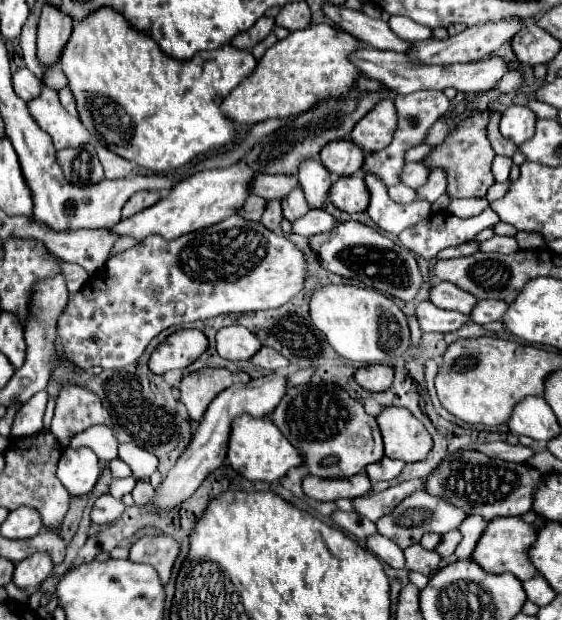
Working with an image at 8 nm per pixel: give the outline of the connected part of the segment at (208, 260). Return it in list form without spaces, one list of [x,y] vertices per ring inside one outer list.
[[[233,215],[217,225],[181,235],[173,241],[147,237],[141,245],[113,255],[103,269],[89,277],[81,291],[69,293],[69,305],[57,319],[57,335],[63,351],[79,369],[85,371],[95,365],[103,369],[123,369],[143,353],[155,335],[171,325],[209,319],[221,313],[275,309],[301,293],[305,281],[307,259],[299,247],[295,247],[285,235],[277,235],[257,221],[245,221],[241,215]]]

